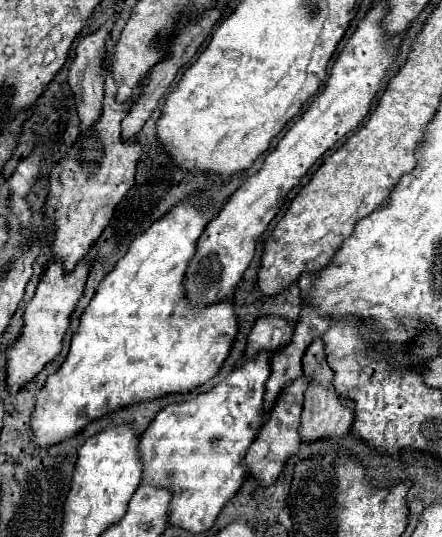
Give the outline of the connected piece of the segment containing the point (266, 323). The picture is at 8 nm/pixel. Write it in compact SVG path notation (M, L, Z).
M268 315L268 317L258 319L250 337L248 337L246 355L254 355L262 349L276 351L280 345L290 341L292 331L294 331L294 325L280 315Z

